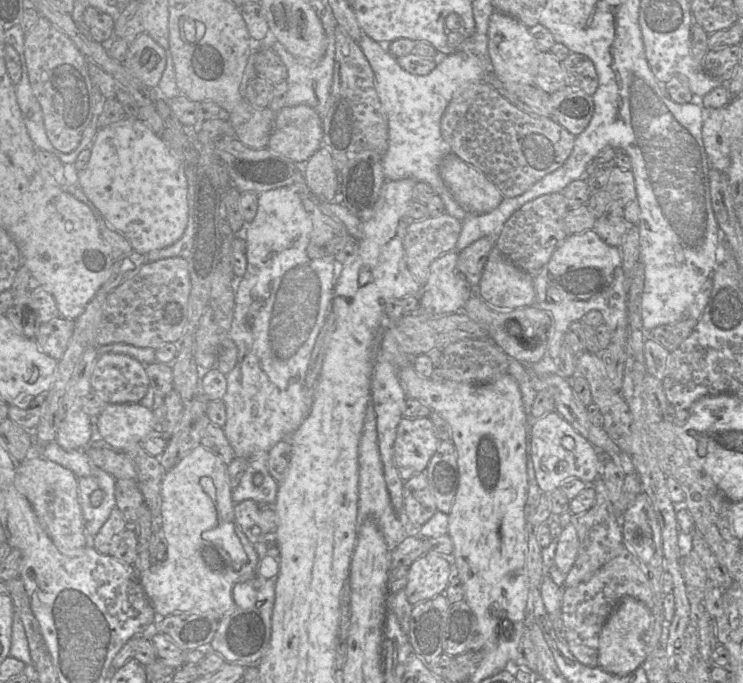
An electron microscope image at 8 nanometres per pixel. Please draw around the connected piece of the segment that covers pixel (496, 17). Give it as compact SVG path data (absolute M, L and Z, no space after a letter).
M494 11L489 19L488 52L492 74L504 83L535 85L539 65L539 51L523 23L499 11Z

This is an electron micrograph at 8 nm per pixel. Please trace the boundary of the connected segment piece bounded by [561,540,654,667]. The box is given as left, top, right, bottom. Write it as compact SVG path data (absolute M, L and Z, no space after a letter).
M622 544L621 552L597 570L587 581L576 586L563 587L561 617L565 627L566 642L575 658L588 667L598 666L598 641L603 625L618 602L631 596L643 602L649 610L654 598L649 580L631 547Z

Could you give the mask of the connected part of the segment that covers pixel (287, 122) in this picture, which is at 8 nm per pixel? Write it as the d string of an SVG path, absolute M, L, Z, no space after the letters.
M307 105L284 106L275 115L267 148L294 163L306 163L323 145L322 119Z

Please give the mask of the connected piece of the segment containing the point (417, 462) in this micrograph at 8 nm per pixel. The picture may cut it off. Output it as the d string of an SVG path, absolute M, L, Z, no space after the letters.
M429 417L400 420L394 441L394 462L404 482L426 471L440 442Z

